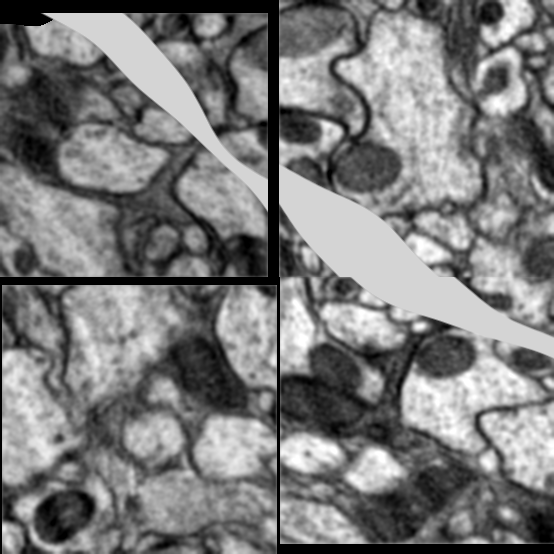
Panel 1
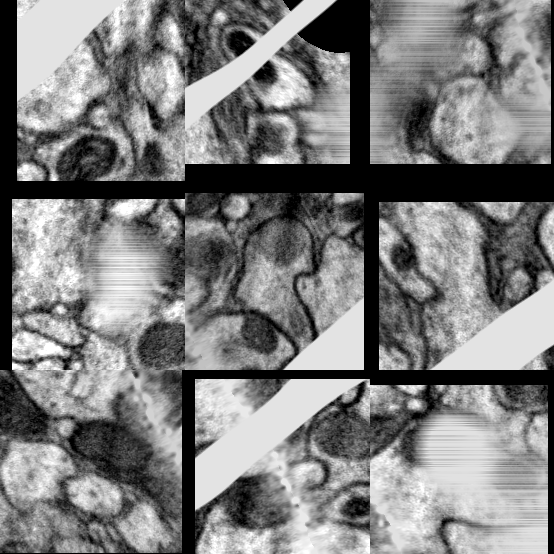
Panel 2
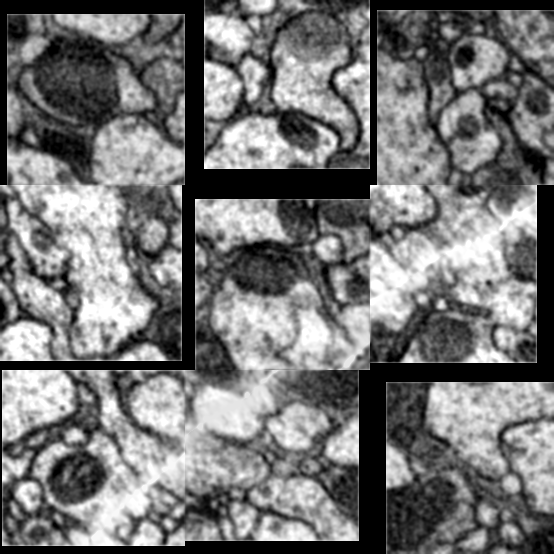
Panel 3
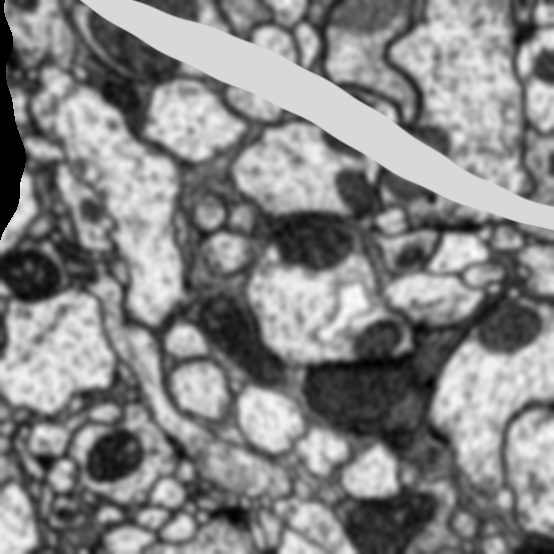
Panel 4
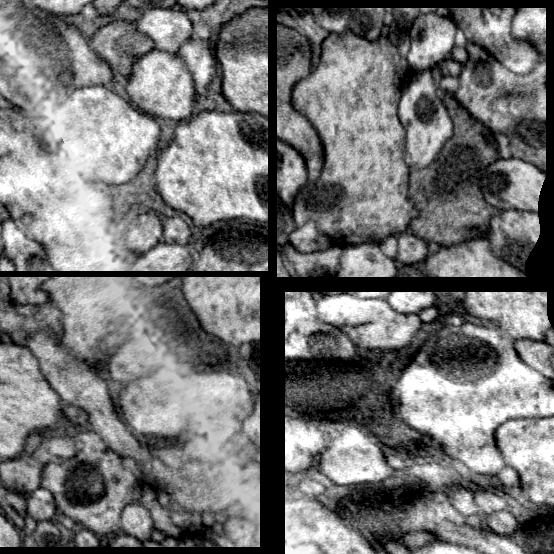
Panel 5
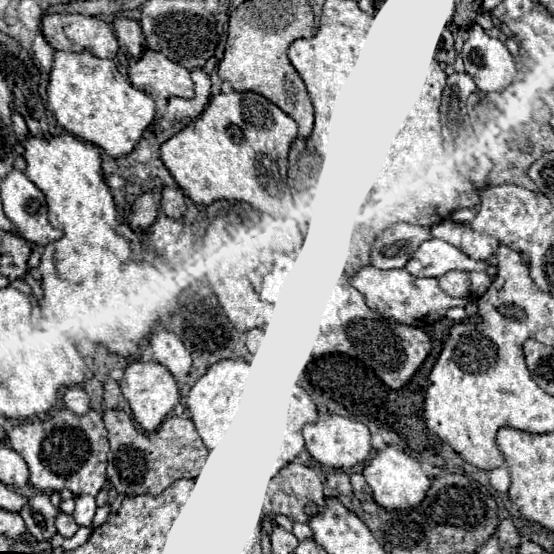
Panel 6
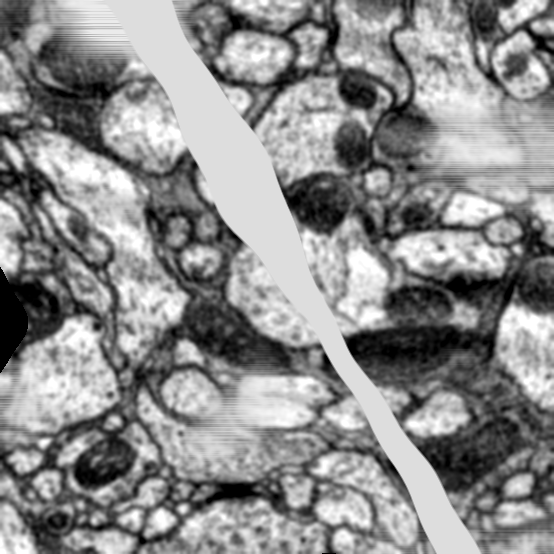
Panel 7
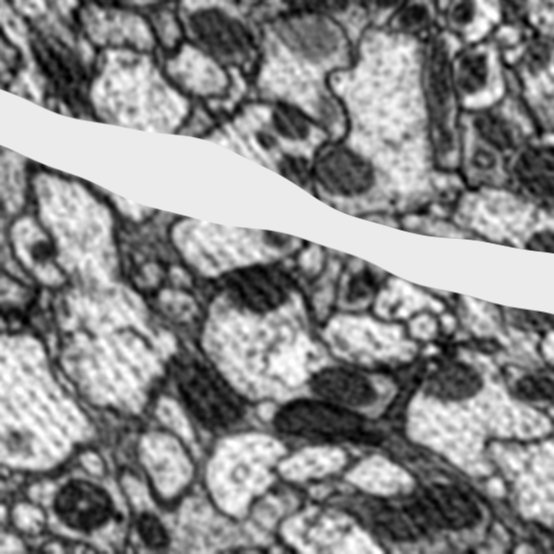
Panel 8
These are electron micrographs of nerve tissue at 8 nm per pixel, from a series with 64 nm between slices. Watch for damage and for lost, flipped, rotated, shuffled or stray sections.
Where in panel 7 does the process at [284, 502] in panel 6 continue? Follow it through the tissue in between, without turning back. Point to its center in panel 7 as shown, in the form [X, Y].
[228, 454]

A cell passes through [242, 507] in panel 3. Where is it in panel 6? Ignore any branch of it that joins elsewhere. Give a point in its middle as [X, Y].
[283, 543]

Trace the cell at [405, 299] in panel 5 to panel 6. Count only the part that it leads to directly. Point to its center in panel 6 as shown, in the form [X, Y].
[457, 284]

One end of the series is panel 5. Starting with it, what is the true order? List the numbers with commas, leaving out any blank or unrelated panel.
5, 4, 3, 7, 1, 2, 8, 6

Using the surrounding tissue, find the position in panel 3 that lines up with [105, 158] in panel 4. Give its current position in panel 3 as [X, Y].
[50, 188]

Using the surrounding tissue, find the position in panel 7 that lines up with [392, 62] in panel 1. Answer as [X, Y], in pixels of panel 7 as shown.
[429, 41]

